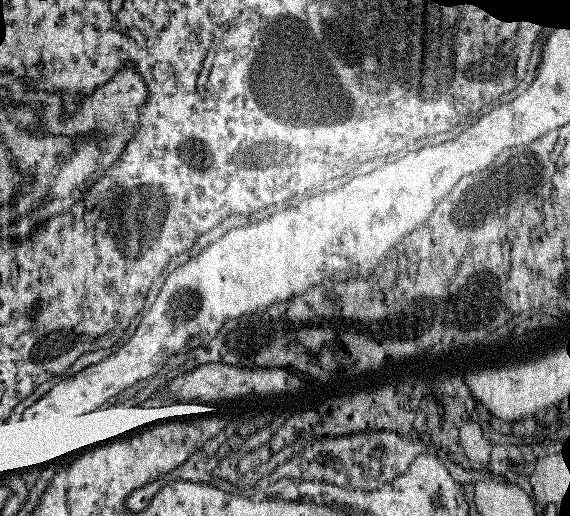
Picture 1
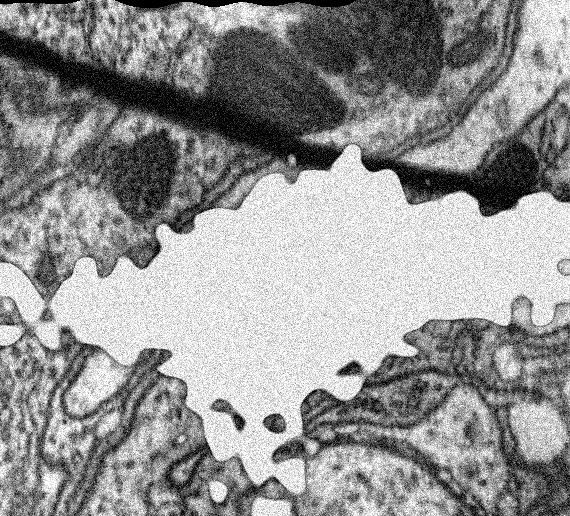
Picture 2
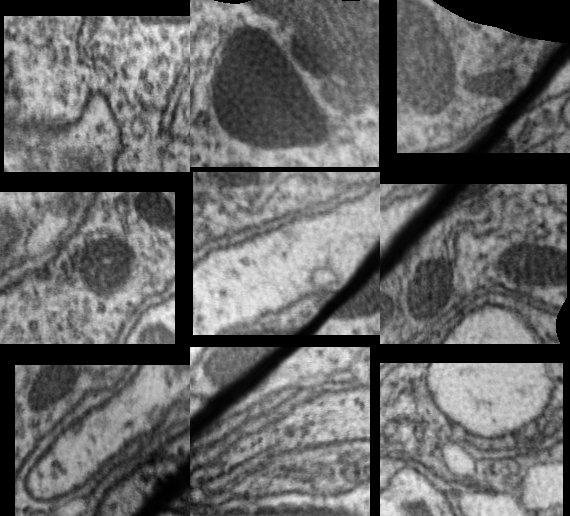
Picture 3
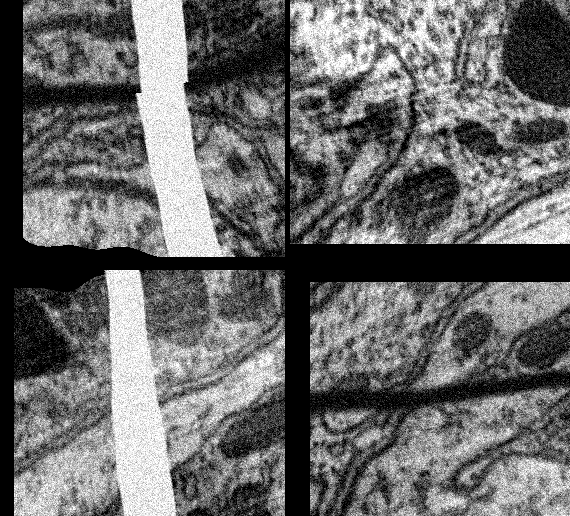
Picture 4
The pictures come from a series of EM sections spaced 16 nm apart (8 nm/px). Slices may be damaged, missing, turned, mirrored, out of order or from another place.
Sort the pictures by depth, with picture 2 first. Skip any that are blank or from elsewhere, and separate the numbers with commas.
2, 1, 4, 3

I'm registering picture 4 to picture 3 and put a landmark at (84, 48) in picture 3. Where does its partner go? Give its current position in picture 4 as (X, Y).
(370, 0)

